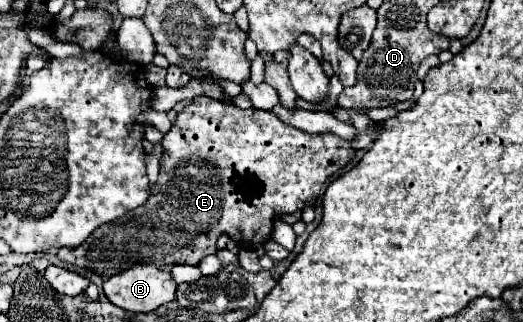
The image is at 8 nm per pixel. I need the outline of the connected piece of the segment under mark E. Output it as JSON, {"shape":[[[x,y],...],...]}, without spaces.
{"shape":[[[208,96],[194,98],[192,104],[178,114],[176,124],[164,136],[162,146],[164,156],[160,160],[160,180],[152,186],[148,202],[124,214],[116,222],[96,228],[84,246],[60,248],[56,256],[62,262],[88,268],[108,280],[134,264],[146,262],[156,264],[166,272],[176,264],[198,266],[202,258],[214,254],[214,244],[220,234],[230,236],[240,248],[258,250],[270,238],[276,214],[300,212],[306,206],[314,206],[324,182],[354,158],[354,148],[342,138],[332,134],[306,134],[280,122],[278,116],[268,110],[242,110],[232,102],[218,102]]]}

